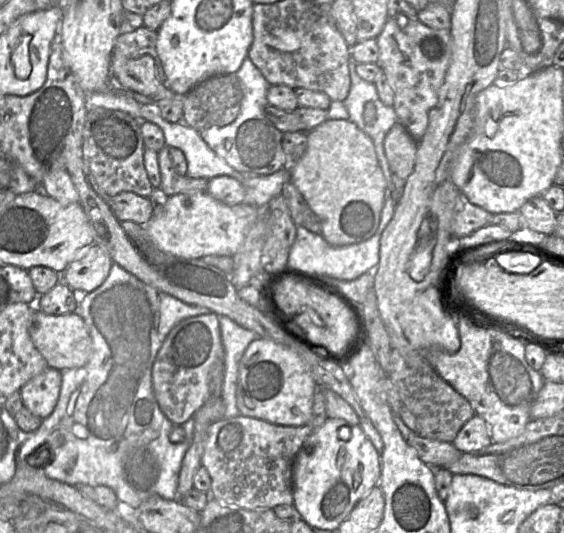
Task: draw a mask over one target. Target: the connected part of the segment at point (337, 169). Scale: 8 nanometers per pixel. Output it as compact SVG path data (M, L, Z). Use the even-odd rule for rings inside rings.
M327 119L307 132L307 139L303 156L290 170L291 182L318 216L321 235L333 246L345 246L369 239L379 226L387 194L387 182L372 139L349 119Z

